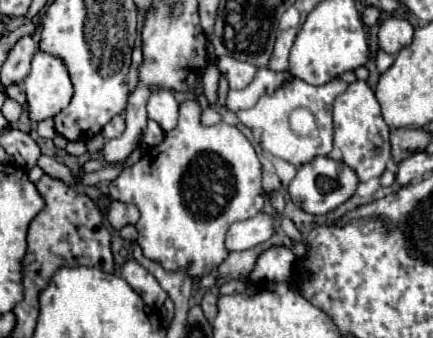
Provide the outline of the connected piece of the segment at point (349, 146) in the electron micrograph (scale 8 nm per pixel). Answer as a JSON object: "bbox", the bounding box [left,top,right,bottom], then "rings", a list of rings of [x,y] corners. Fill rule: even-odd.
{"bbox":[333,81,391,183],"rings":[[[365,81],[351,83],[349,89],[335,99],[333,123],[335,123],[335,139],[333,139],[333,143],[343,153],[341,161],[357,173],[361,183],[365,183],[365,181],[369,181],[373,177],[381,177],[383,171],[385,171],[387,161],[391,159],[389,127],[381,117],[381,109],[379,109],[379,103],[375,99],[375,93],[369,89],[369,85]],[[373,147],[381,149],[379,157],[371,157]]]}

